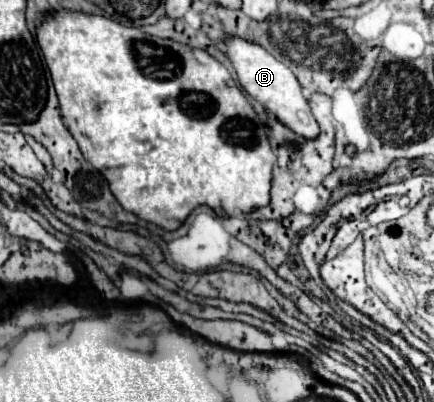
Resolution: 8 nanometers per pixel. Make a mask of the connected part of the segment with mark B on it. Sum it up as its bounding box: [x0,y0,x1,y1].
[224,35,318,137]

